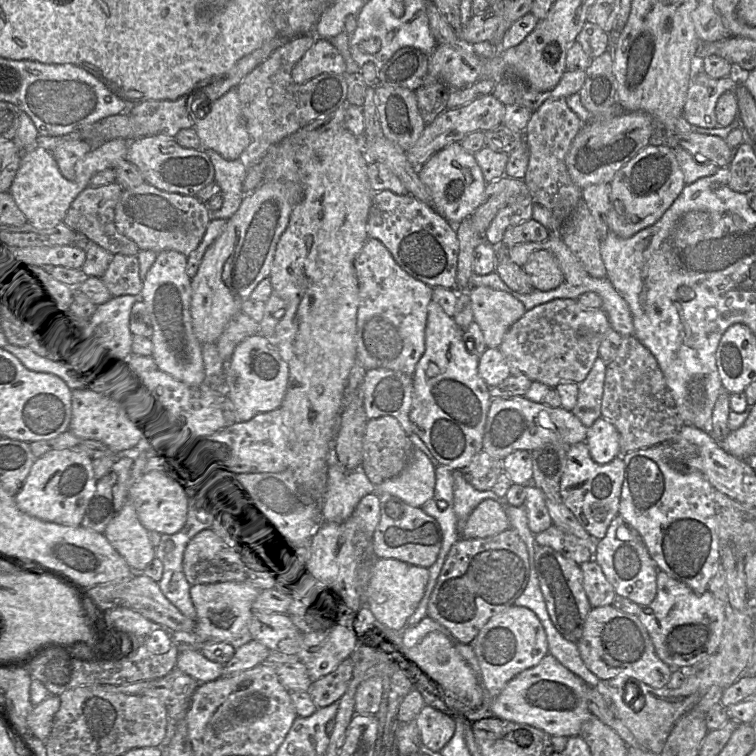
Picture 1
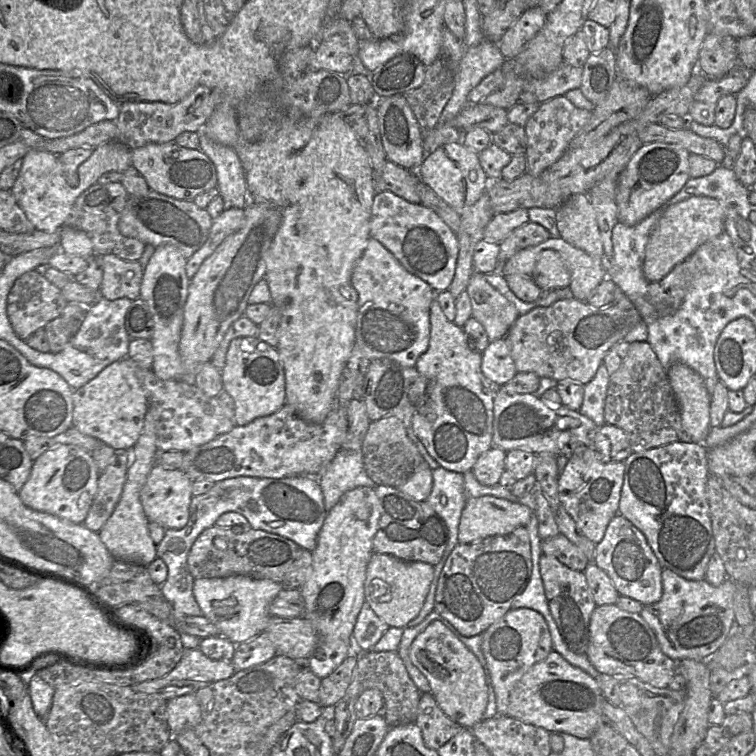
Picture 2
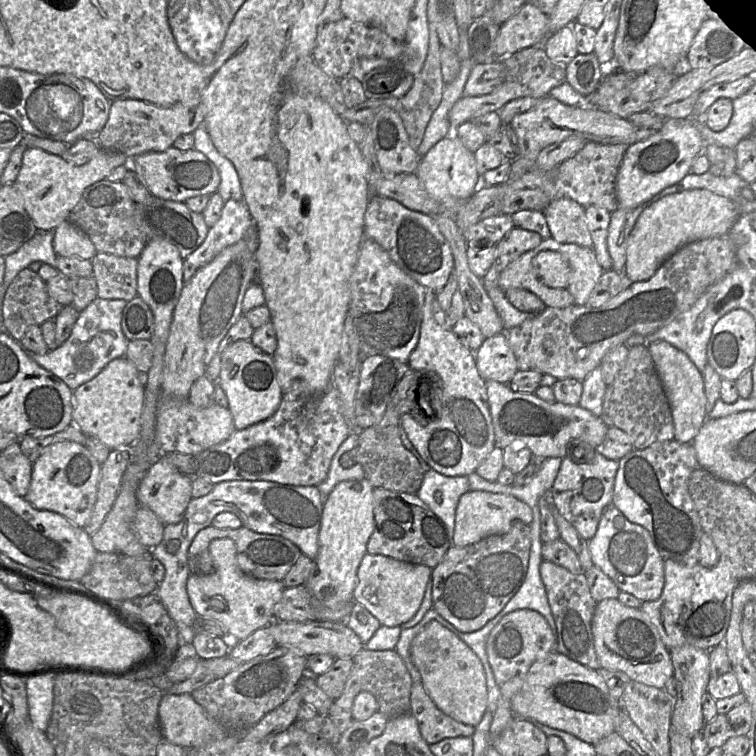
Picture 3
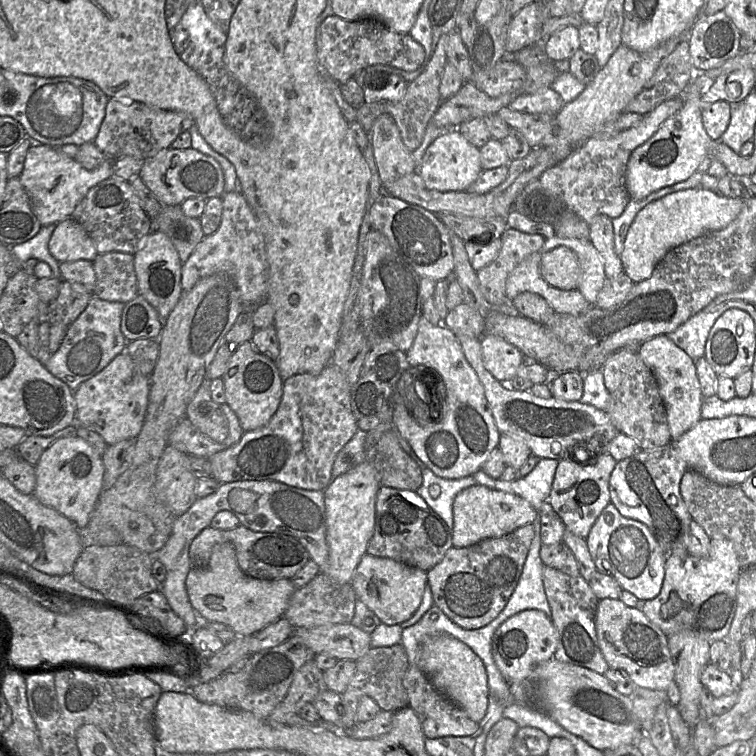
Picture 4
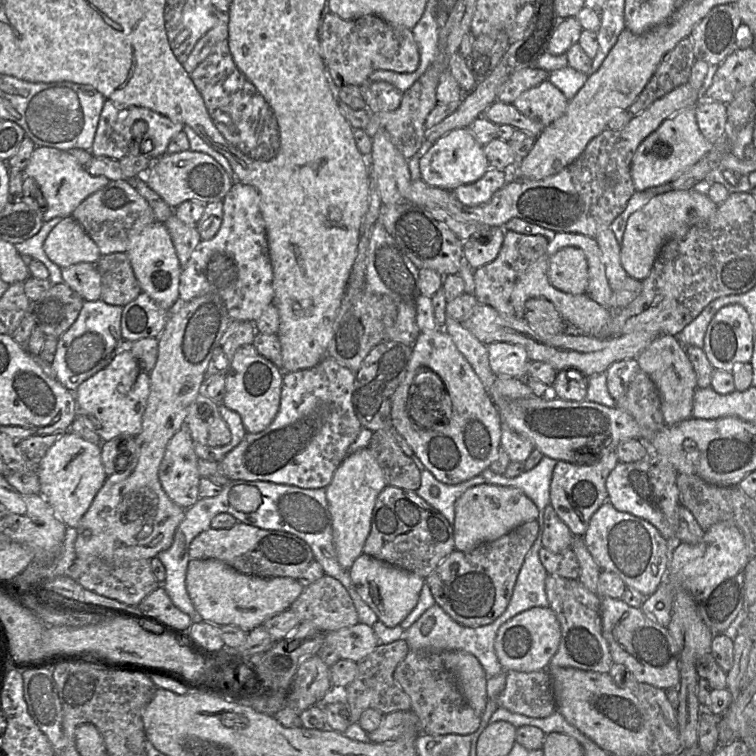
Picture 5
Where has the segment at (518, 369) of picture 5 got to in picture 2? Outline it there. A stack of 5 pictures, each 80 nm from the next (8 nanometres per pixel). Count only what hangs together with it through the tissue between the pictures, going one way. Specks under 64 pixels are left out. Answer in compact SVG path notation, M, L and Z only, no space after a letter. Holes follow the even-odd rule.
M506 338L489 343L482 352L481 370L497 387L510 382L518 373Z

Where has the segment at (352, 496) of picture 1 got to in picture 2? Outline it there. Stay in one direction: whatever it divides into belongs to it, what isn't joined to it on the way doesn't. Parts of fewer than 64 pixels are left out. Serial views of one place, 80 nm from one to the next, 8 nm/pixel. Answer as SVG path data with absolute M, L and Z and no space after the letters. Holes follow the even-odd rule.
M340 449L318 477L328 512L348 491L357 487L375 488L364 467L361 450Z

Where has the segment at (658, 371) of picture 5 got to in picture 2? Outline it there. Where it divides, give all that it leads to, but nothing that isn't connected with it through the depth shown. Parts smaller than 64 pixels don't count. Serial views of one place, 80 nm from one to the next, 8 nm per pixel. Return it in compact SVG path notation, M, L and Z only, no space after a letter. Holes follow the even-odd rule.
M676 362L667 370L667 377L678 402L684 434L692 442L702 443L710 431L710 394L703 378L684 363Z

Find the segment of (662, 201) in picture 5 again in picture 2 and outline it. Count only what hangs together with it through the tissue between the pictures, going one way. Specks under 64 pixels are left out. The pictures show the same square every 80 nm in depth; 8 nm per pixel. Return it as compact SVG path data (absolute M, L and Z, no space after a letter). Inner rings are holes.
M691 196L671 205L657 222L645 249L643 273L647 281L661 280L699 246L719 236L724 229L725 219L724 205L711 197Z

